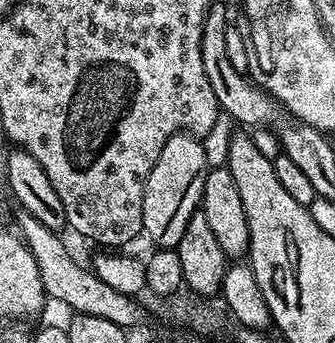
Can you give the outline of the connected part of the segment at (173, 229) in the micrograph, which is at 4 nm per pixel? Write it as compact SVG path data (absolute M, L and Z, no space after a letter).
M186 131L175 133L161 147L153 171L149 171L143 196L143 233L152 241L152 246L174 249L185 235L185 226L200 208L203 188L208 171L207 156L202 140Z

